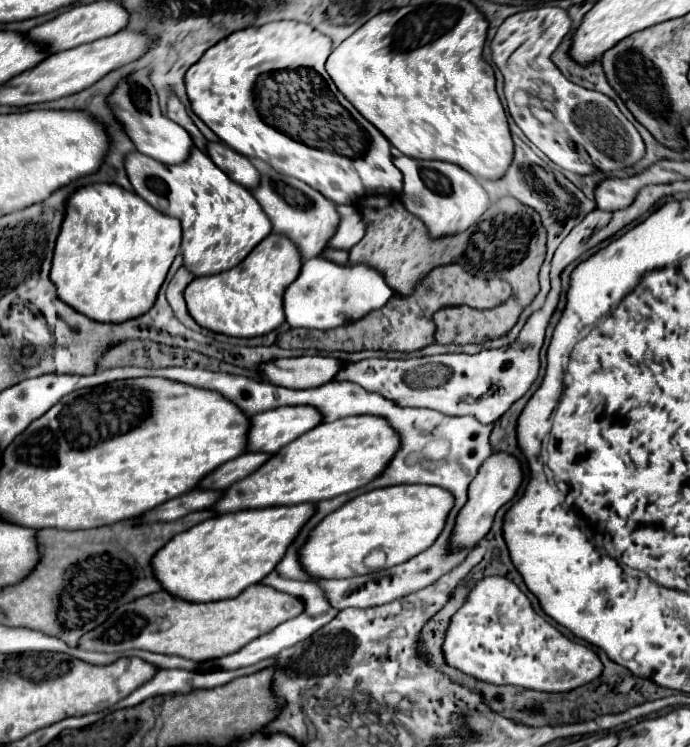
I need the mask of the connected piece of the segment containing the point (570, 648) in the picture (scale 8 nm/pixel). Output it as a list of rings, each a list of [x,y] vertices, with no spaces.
[[[488,576],[474,584],[464,606],[450,618],[442,644],[444,662],[476,680],[540,692],[568,692],[600,676],[602,662],[584,644],[562,636],[538,616],[530,600],[508,578]]]

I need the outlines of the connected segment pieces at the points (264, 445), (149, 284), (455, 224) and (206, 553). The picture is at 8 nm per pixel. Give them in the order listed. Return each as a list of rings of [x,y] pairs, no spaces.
[[[284,406],[250,418],[252,430],[248,430],[248,452],[264,454],[276,454],[282,446],[322,422],[320,412],[312,406]]]
[[[88,184],[84,188],[78,188],[68,198],[66,216],[54,248],[52,284],[56,286],[58,296],[68,306],[92,320],[124,322],[136,318],[156,302],[156,294],[168,274],[168,268],[180,252],[180,240],[182,228],[178,218],[160,214],[156,208],[148,206],[144,198],[124,190],[118,184]]]
[[[404,154],[396,156],[394,164],[404,174],[404,190],[400,196],[406,208],[424,222],[432,238],[464,232],[490,206],[490,198],[480,180],[456,164],[440,160],[416,160]]]
[[[296,504],[214,516],[164,544],[152,556],[152,572],[162,590],[186,602],[216,602],[238,596],[274,570],[286,546],[290,546],[312,514],[314,504]]]

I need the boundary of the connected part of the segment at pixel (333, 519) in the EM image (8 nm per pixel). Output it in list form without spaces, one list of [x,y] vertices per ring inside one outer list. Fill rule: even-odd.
[[[398,484],[370,490],[364,496],[348,500],[310,530],[304,546],[298,550],[300,564],[312,580],[354,578],[370,574],[370,568],[364,566],[364,558],[372,550],[382,548],[386,552],[384,566],[398,566],[432,546],[444,528],[452,502],[452,494],[438,486]]]

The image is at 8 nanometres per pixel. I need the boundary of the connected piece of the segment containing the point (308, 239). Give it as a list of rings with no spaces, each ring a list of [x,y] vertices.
[[[254,160],[254,164],[260,170],[260,186],[256,186],[256,190],[252,190],[252,194],[258,200],[258,204],[262,206],[264,214],[270,218],[272,232],[284,234],[286,238],[290,238],[298,246],[302,260],[320,256],[328,238],[332,238],[332,234],[336,232],[336,226],[338,226],[336,204],[332,200],[328,200],[324,194],[320,194],[318,190],[300,182],[298,178],[280,174],[280,172],[272,170],[272,166],[258,162],[258,160]]]

